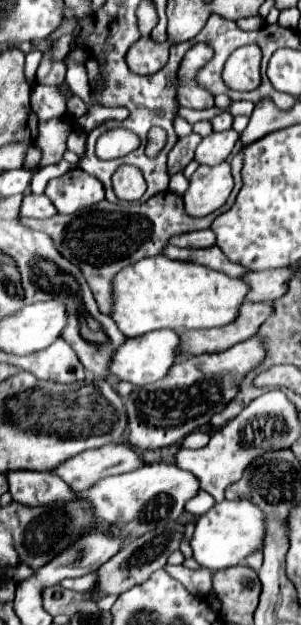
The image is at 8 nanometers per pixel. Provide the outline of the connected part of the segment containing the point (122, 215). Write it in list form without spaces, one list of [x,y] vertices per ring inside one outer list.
[[[242,151],[231,159],[230,165],[234,188],[225,205],[207,217],[189,217],[183,211],[181,197],[171,191],[163,191],[159,195],[153,195],[149,201],[145,201],[141,205],[123,207],[123,205],[115,205],[115,203],[109,203],[103,199],[101,203],[95,203],[93,207],[81,209],[71,215],[57,213],[49,219],[23,219],[21,217],[21,223],[25,223],[25,227],[45,231],[53,239],[57,251],[61,251],[61,255],[65,255],[65,259],[69,259],[71,263],[77,263],[77,267],[81,267],[81,273],[85,275],[85,279],[93,291],[93,297],[97,299],[99,309],[105,315],[109,315],[107,309],[111,309],[111,279],[115,277],[115,273],[119,273],[129,263],[137,263],[141,257],[159,255],[167,247],[167,243],[173,235],[181,235],[181,233],[189,233],[189,231],[197,231],[197,229],[209,229],[213,219],[233,205],[243,186],[241,177]]]

